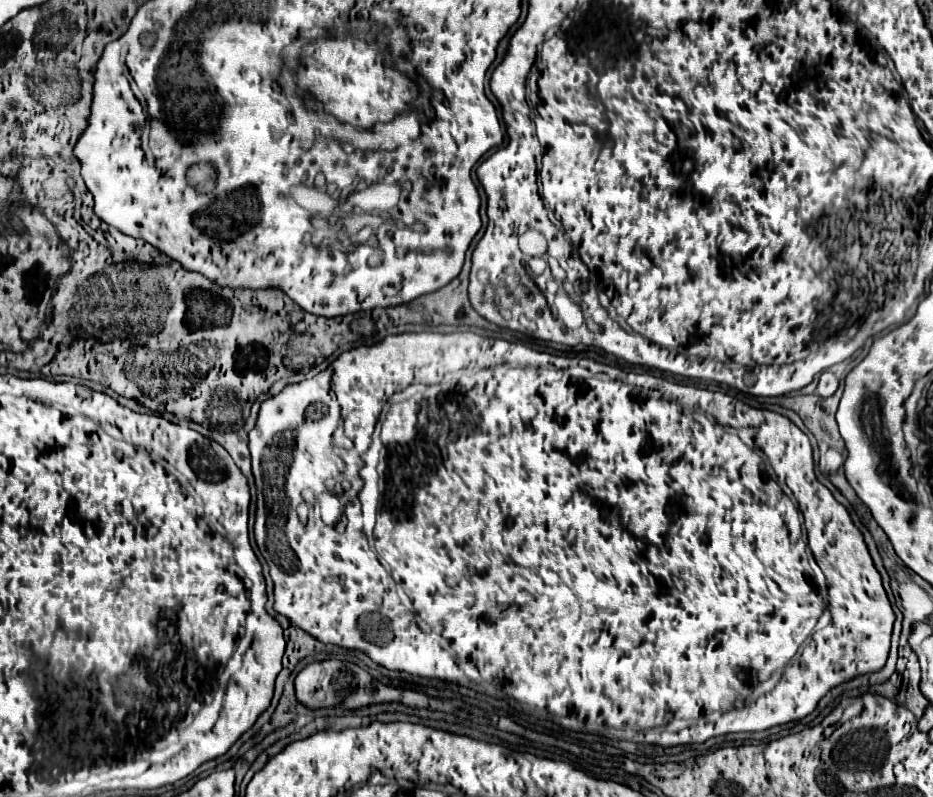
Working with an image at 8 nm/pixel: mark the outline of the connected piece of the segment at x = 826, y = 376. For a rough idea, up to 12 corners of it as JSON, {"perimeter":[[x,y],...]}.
{"perimeter":[[823,372],[817,384],[821,398],[833,396],[839,380],[833,372]]}

